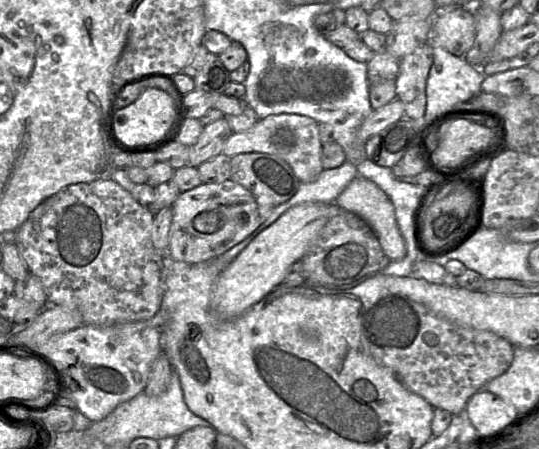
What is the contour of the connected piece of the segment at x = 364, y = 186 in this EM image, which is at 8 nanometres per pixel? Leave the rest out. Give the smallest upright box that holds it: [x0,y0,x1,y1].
[335,176,406,261]

